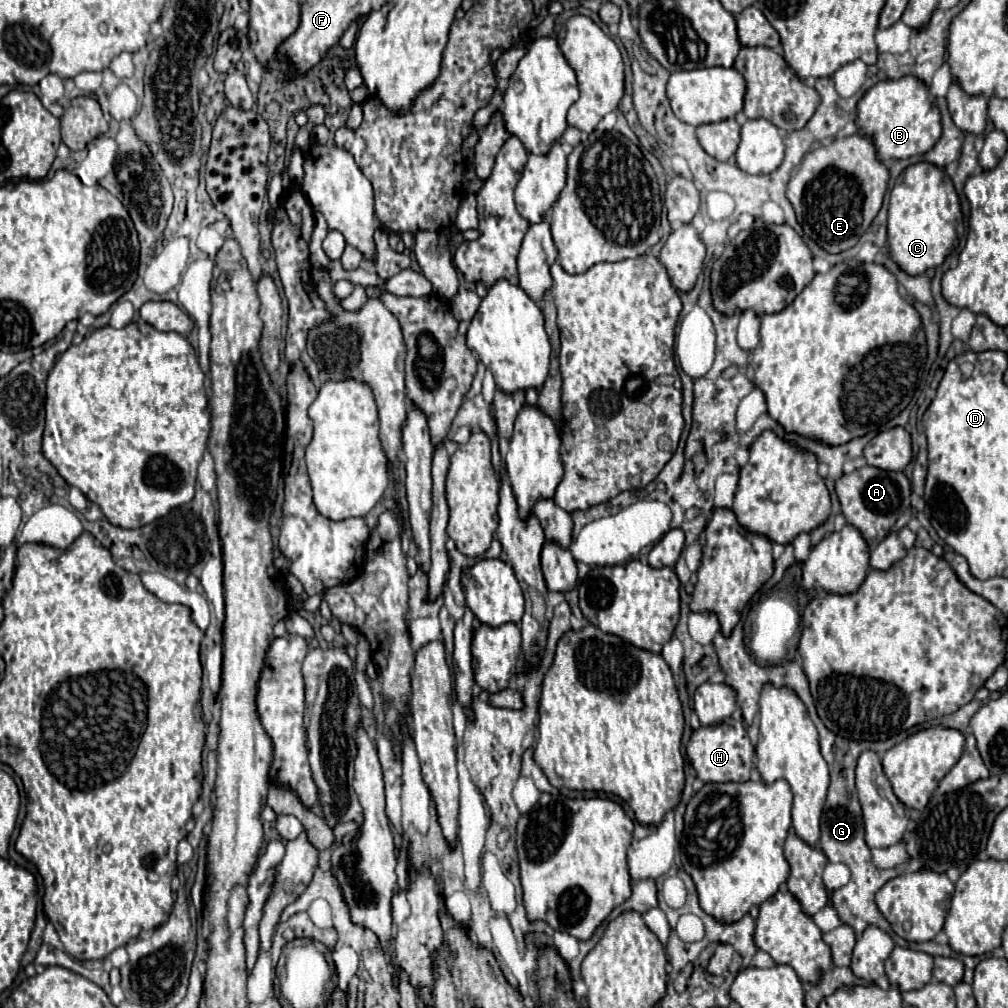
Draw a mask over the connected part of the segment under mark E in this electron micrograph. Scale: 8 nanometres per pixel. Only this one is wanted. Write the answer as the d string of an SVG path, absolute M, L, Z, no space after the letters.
M855 132L845 138L833 138L831 144L817 146L811 152L807 152L799 170L787 184L787 198L791 200L797 212L797 220L803 226L803 232L811 236L827 252L837 254L853 248L857 240L863 236L863 232L869 228L871 220L877 216L883 204L887 184L889 184L889 170L885 170L885 164L877 158L877 148L873 140L865 134Z

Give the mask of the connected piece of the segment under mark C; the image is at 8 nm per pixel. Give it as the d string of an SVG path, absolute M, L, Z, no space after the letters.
M931 162L907 166L897 178L889 198L887 230L893 260L909 274L923 274L929 268L937 268L953 248L961 216L961 200L943 168Z

